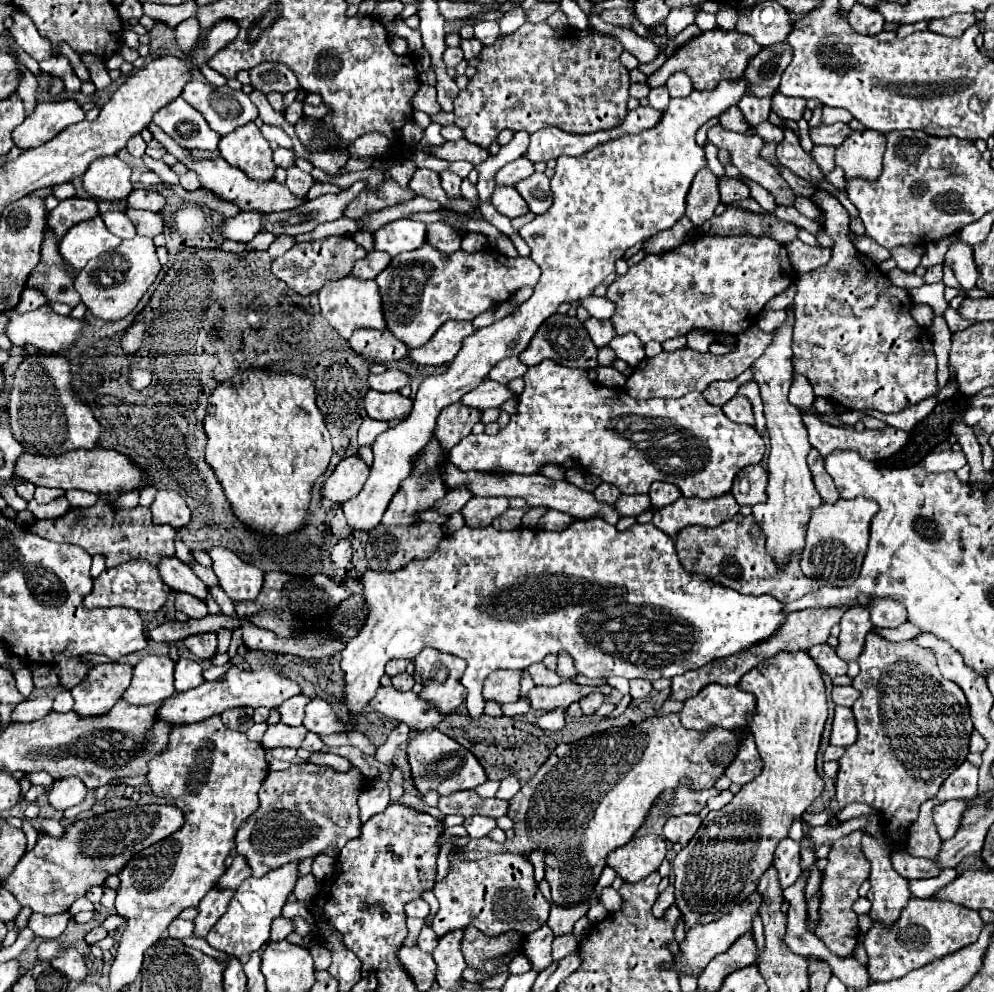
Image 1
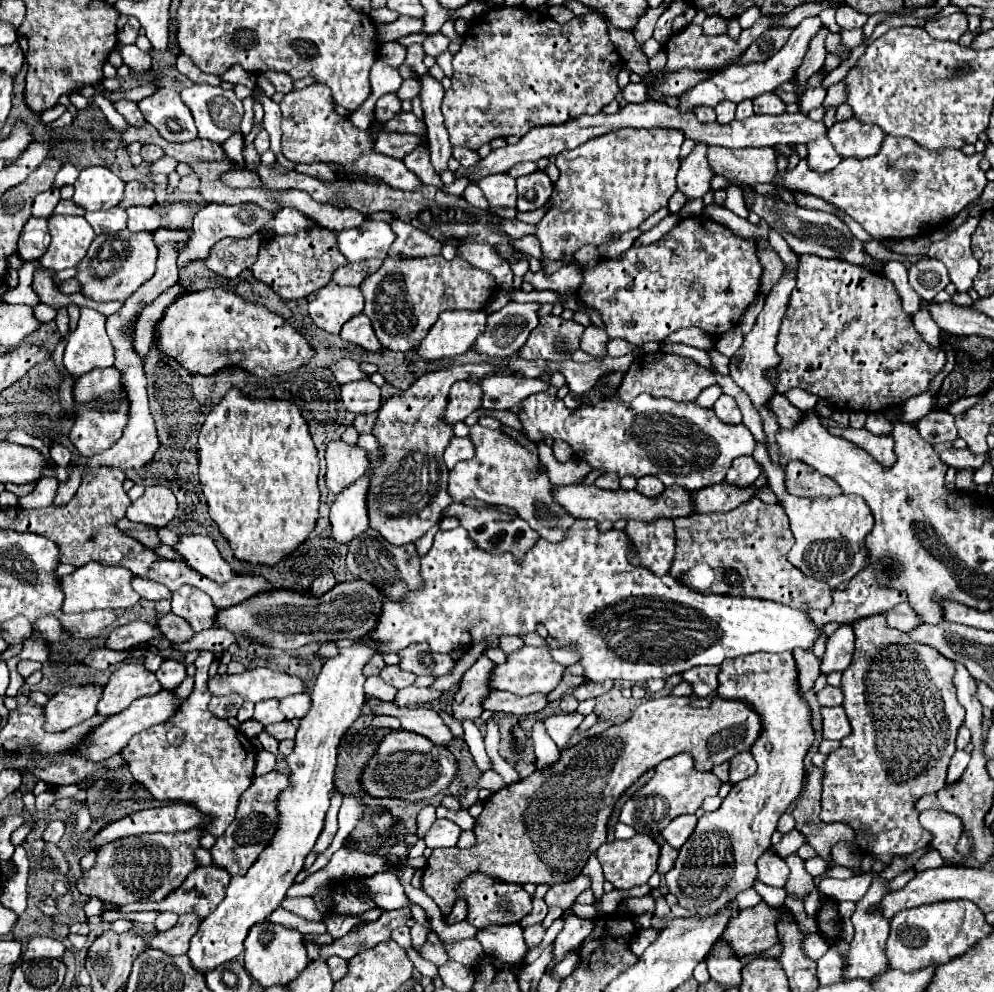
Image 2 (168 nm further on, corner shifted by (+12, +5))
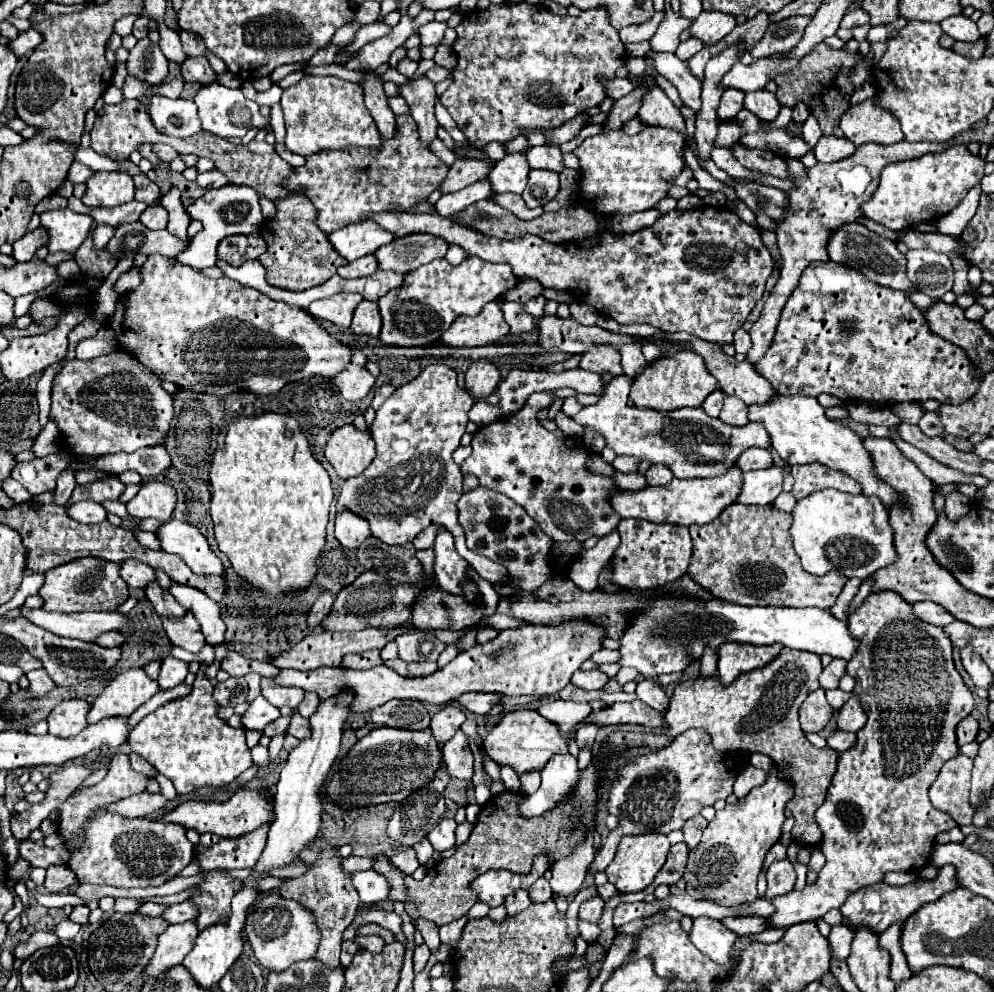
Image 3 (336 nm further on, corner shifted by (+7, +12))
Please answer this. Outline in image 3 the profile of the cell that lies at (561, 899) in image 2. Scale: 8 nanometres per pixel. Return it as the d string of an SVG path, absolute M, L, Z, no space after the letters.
M689 729L677 735L669 745L635 757L627 765L619 767L611 781L607 799L607 811L619 819L619 825L609 831L603 849L597 851L595 861L591 863L591 871L605 871L615 857L621 837L641 833L667 835L681 829L685 821L699 815L703 807L713 805L717 799L727 799L733 793L733 783L739 773L737 767L741 767L741 753L715 751L705 729Z

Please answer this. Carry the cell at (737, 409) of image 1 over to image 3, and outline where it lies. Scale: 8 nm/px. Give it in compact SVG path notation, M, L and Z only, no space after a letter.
M725 397L725 405L721 409L721 415L719 419L727 425L735 425L735 427L741 427L745 423L749 423L747 419L747 405L741 403L739 399L733 399L733 397Z

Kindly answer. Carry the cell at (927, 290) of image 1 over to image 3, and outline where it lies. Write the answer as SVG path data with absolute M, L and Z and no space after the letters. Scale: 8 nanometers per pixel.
M903 403L903 405L895 405L893 411L903 419L903 423L909 423L909 425L917 425L921 415L923 415L923 409L915 403Z

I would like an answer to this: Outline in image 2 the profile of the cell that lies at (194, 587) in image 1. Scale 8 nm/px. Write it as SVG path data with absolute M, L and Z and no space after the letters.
M184 584L178 592L172 594L172 612L186 618L196 632L202 632L214 626L212 622L216 616L216 606L208 598L208 594Z

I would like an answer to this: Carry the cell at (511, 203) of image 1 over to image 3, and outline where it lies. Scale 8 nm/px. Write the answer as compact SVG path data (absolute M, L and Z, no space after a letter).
M507 153L505 159L493 165L493 171L489 173L489 181L493 191L497 193L507 193L507 191L523 193L529 171L531 167L523 153Z

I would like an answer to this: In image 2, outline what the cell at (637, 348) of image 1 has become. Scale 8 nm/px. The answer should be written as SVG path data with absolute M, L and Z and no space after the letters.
M614 338L608 342L608 356L624 356L632 352L632 344L624 342L624 338Z

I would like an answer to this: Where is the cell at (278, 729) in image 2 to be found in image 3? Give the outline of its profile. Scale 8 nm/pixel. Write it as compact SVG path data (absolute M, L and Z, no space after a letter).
M293 715L291 725L289 725L289 735L297 737L297 739L311 737L311 725L309 725L309 719L305 719L305 717L301 717L301 715Z

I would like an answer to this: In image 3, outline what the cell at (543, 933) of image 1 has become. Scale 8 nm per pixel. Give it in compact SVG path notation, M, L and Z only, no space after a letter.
M541 877L541 879L537 879L533 883L533 887L529 887L529 895L531 895L531 901L533 903L545 903L545 901L551 899L553 889L551 889L549 881L545 877Z

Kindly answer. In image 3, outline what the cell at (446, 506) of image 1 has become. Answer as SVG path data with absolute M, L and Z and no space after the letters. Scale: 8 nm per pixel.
M552 391L533 393L527 400L527 405L517 411L517 415L503 415L495 423L481 427L473 435L473 453L461 465L461 471L473 473L483 487L499 491L519 503L531 519L539 523L543 533L547 533L557 543L569 541L585 541L587 537L605 537L613 529L617 529L621 517L611 507L611 497L619 491L611 477L591 473L589 461L591 453L579 439L564 434L561 430L547 431L537 421L537 414L542 409L551 405L557 397Z

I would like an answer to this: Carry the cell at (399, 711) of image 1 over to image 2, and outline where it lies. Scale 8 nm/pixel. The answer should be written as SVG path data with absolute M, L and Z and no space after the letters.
M366 698L366 704L374 714L396 716L404 730L422 734L436 744L446 746L452 740L452 732L448 730L448 726L430 708L406 708L406 706L396 706L394 702L384 702L378 698Z

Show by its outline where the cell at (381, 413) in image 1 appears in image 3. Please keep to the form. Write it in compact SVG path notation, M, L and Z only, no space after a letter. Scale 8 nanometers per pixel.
M349 363L331 381L335 383L335 387L339 389L339 393L347 401L359 401L359 399L363 399L371 391L371 387L375 385L375 377L365 367L359 367L359 365L353 365L353 363Z

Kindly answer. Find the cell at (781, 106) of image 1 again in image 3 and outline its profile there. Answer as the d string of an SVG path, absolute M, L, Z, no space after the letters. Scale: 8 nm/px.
M751 91L751 93L745 93L745 107L757 115L757 119L761 121L773 121L781 109L781 105L777 103L777 97L775 93L769 93L769 91Z

